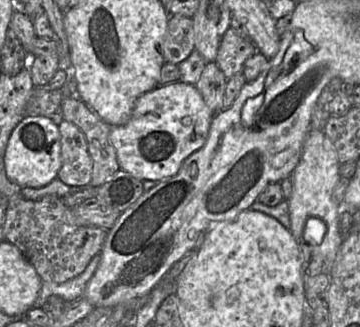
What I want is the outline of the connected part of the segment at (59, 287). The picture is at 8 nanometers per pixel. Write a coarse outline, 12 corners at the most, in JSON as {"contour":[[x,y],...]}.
{"contour":[[95,255],[83,273],[60,284],[42,282],[33,307],[52,295],[65,302],[82,298],[99,265]]}

